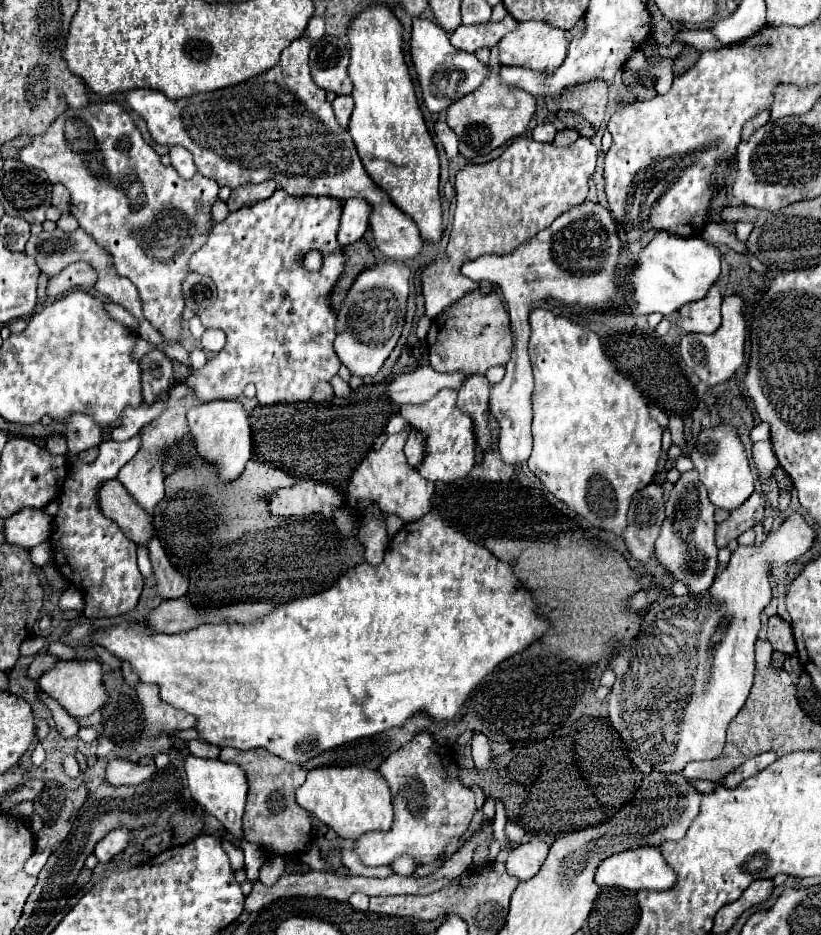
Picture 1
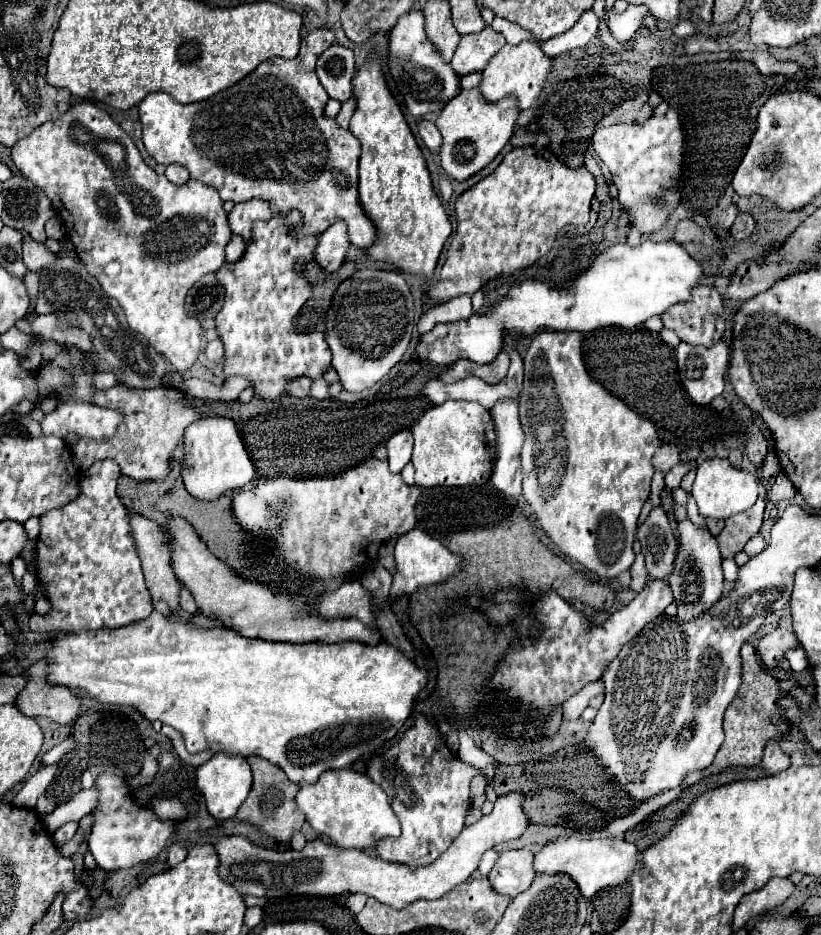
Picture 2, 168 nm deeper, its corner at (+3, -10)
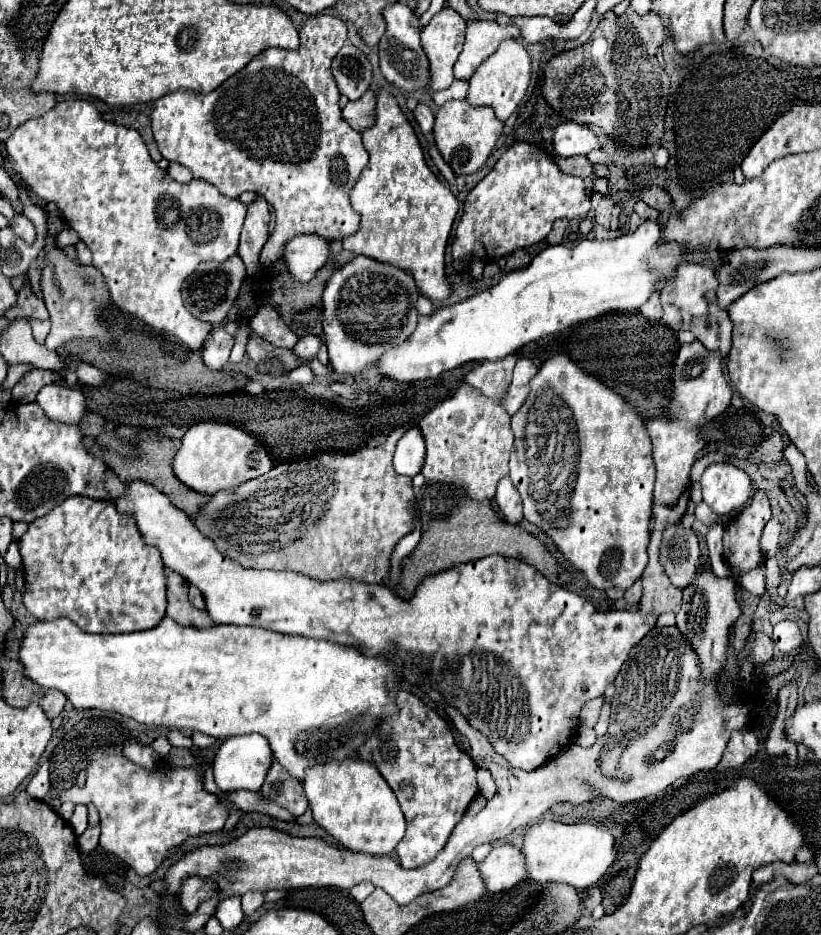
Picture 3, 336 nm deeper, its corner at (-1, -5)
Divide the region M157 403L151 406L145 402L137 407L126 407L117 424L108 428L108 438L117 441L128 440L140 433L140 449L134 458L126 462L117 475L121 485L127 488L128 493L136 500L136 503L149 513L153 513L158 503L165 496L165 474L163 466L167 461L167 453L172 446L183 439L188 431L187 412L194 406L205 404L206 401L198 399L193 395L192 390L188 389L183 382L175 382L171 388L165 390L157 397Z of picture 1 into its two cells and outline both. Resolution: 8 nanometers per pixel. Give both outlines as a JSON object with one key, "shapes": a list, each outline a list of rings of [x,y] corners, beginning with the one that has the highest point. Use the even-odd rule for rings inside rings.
{"shapes":[[[[175,382],[171,388],[159,394],[157,401],[165,404],[164,410],[157,418],[151,420],[149,424],[141,426],[140,433],[140,449],[136,452],[134,458],[126,462],[117,475],[121,485],[127,488],[128,493],[136,500],[136,503],[143,509],[147,509],[149,513],[153,513],[158,503],[165,496],[165,474],[163,474],[163,466],[167,461],[167,453],[172,446],[183,439],[188,431],[189,424],[187,422],[187,412],[194,406],[205,404],[206,401],[198,399],[193,395],[192,390],[188,389],[183,382]]],[[[162,401],[152,403],[151,406],[145,402],[137,407],[126,407],[117,424],[108,428],[108,438],[117,441],[128,440],[139,433],[140,427],[149,424],[151,420],[157,418],[164,410],[165,404]]]]}

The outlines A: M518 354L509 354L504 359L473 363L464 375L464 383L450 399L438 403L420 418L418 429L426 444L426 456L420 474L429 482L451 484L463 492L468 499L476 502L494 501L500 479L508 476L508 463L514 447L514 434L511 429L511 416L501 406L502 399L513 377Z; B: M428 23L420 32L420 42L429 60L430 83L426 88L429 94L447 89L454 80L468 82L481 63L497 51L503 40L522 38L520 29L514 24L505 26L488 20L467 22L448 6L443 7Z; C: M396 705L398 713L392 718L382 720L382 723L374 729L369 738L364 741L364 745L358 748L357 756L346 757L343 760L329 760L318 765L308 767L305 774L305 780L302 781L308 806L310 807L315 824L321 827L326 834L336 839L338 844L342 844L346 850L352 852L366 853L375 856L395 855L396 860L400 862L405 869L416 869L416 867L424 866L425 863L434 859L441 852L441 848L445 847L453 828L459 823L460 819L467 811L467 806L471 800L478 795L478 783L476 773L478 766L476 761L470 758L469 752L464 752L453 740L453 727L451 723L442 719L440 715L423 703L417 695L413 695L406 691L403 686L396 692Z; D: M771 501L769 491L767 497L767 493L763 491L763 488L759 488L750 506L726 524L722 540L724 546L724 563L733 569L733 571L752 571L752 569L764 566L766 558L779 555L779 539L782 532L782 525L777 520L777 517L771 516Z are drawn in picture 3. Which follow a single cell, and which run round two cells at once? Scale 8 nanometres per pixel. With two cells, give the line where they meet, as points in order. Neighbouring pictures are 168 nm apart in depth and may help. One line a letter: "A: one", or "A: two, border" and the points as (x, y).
A: two, border (464, 383), (466, 382), (474, 386), (499, 404)
B: two, border (468, 22), (462, 48), (453, 65), (454, 79)
C: two, border (356, 756), (376, 768), (402, 810), (404, 835), (393, 854)
D: two, border (771, 516), (762, 528), (759, 539), (761, 551), (766, 557)

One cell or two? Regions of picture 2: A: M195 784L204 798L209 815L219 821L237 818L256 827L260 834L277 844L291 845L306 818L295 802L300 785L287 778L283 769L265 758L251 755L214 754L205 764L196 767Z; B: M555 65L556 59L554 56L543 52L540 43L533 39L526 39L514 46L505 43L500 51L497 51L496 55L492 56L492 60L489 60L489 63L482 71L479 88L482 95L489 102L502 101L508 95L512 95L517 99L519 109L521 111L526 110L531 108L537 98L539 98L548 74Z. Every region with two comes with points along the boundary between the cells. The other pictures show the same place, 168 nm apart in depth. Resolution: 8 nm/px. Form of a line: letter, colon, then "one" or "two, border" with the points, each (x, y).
A: two, border (246, 757), (251, 772), (251, 785), (246, 798), (235, 814), (236, 816)
B: one

